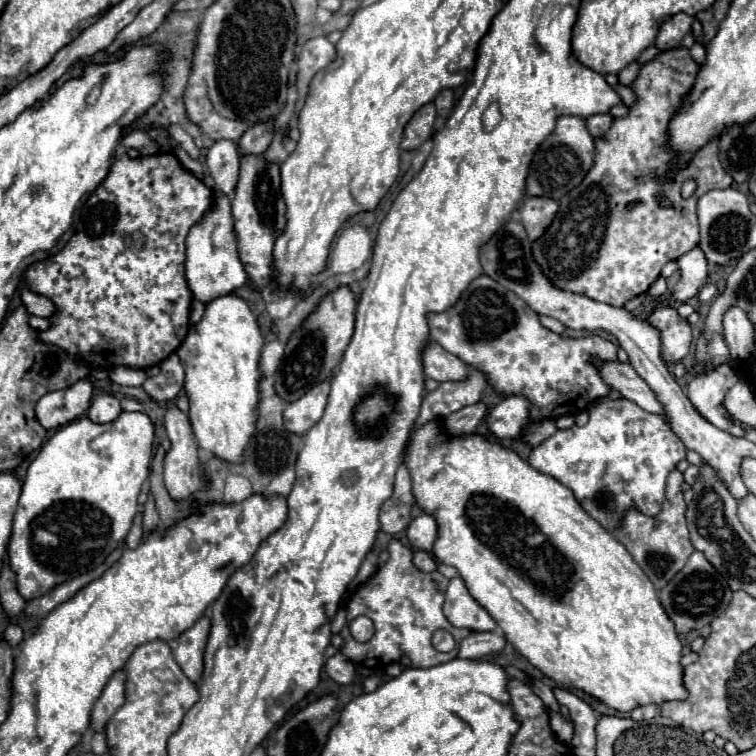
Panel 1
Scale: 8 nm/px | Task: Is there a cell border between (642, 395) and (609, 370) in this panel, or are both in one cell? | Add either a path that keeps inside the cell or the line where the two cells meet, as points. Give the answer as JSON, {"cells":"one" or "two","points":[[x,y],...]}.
{"cells":"one","points":[[628,393]]}

